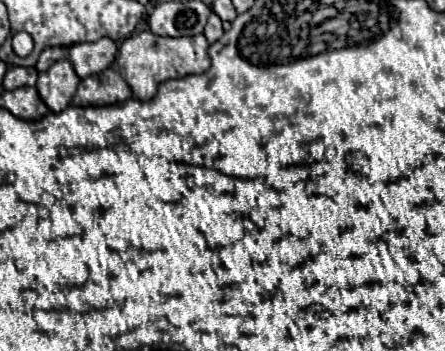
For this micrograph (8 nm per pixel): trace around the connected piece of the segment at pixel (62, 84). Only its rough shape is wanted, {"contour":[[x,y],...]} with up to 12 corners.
{"contour":[[70,60],[54,62],[36,88],[52,112],[70,104],[80,78]]}

